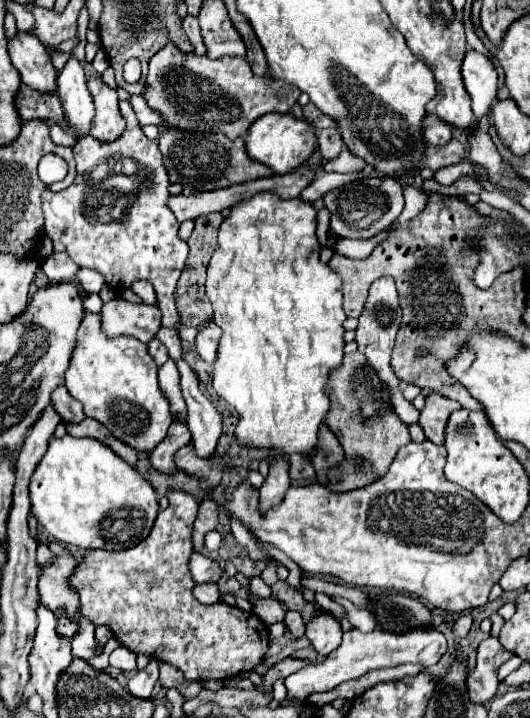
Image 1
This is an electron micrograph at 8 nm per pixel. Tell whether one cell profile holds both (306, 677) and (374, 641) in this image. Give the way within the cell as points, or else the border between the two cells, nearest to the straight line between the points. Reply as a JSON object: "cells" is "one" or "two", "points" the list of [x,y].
{"cells":"one","points":[[340,663]]}

